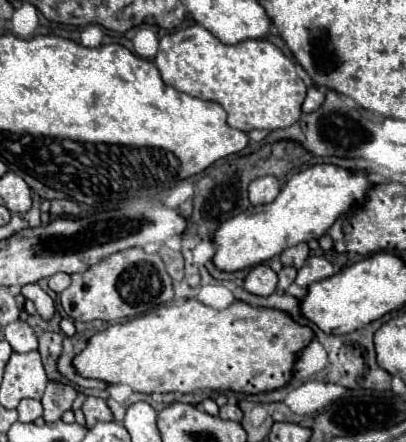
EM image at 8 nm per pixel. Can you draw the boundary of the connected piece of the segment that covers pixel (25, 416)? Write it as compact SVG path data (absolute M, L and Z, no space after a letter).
M22 399L20 405L16 407L18 411L18 421L20 423L32 423L34 419L42 417L42 403L34 399Z

